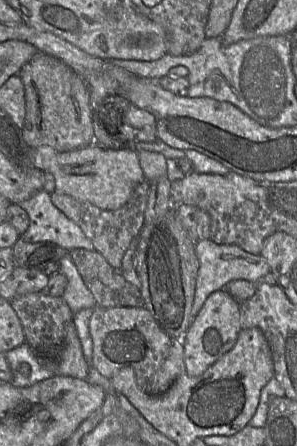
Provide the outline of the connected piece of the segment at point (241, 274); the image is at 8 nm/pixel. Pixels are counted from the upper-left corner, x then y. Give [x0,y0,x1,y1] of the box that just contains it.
[192,238,271,321]

